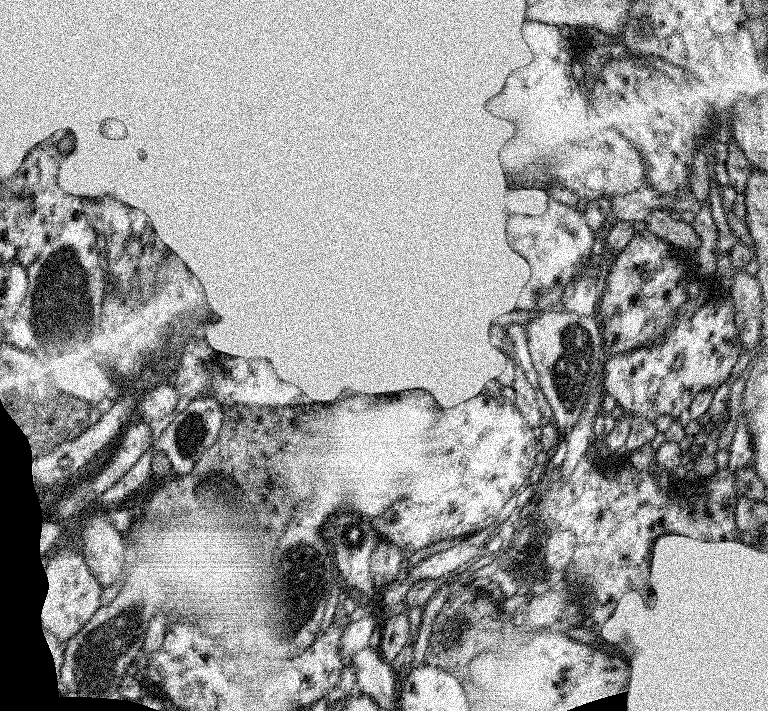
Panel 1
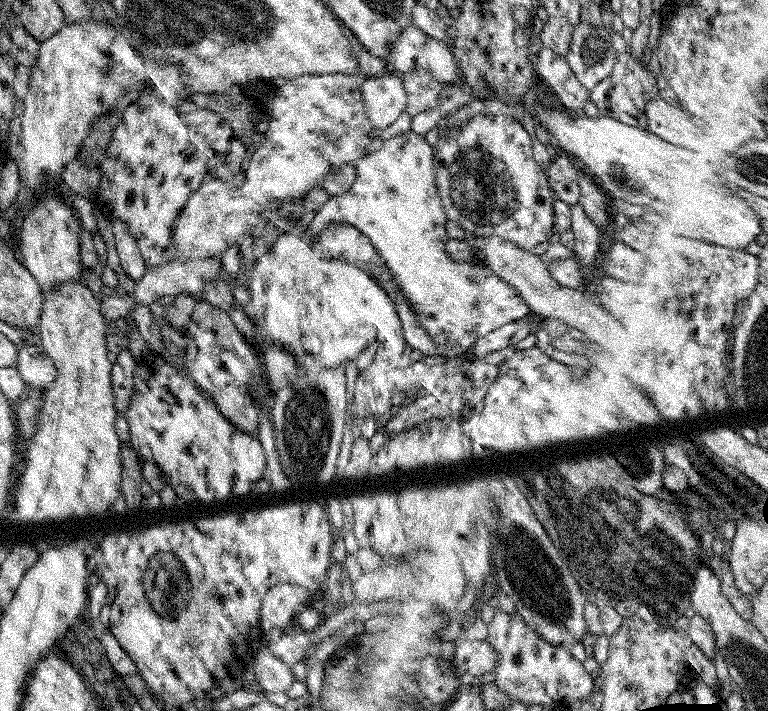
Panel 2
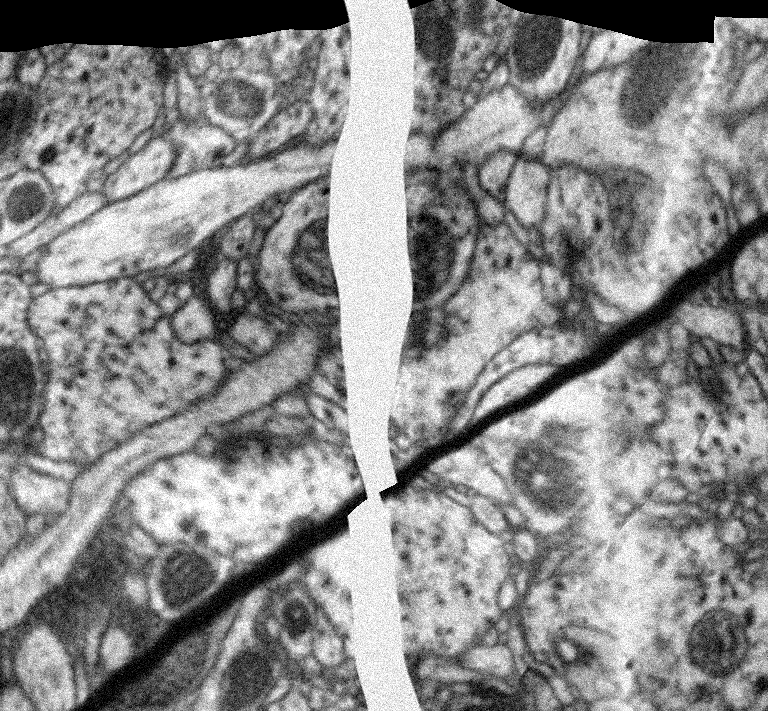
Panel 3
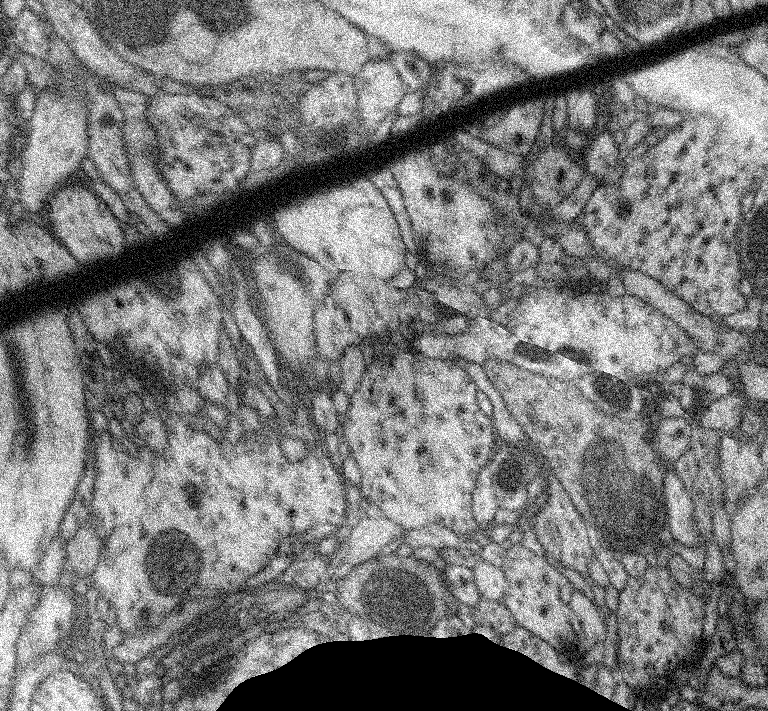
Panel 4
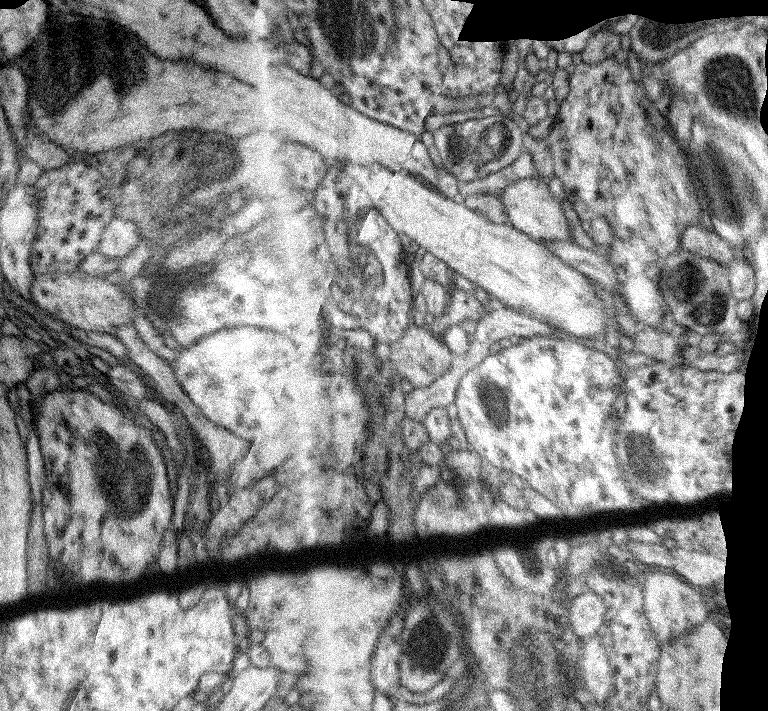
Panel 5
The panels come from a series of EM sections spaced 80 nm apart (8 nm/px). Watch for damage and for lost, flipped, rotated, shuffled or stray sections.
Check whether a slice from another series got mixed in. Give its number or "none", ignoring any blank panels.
none

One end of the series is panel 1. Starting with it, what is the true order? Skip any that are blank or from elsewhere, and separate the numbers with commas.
1, 2, 3, 4, 5

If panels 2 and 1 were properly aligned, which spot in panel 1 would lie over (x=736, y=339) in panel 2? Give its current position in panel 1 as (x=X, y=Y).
(x=103, y=273)

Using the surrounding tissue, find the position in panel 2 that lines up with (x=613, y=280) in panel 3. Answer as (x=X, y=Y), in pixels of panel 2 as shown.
(x=267, y=173)

